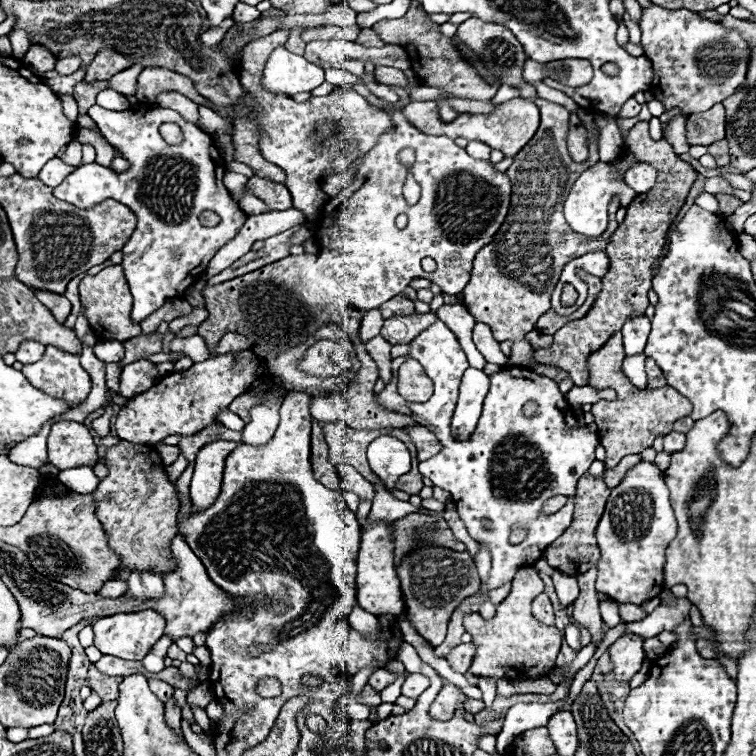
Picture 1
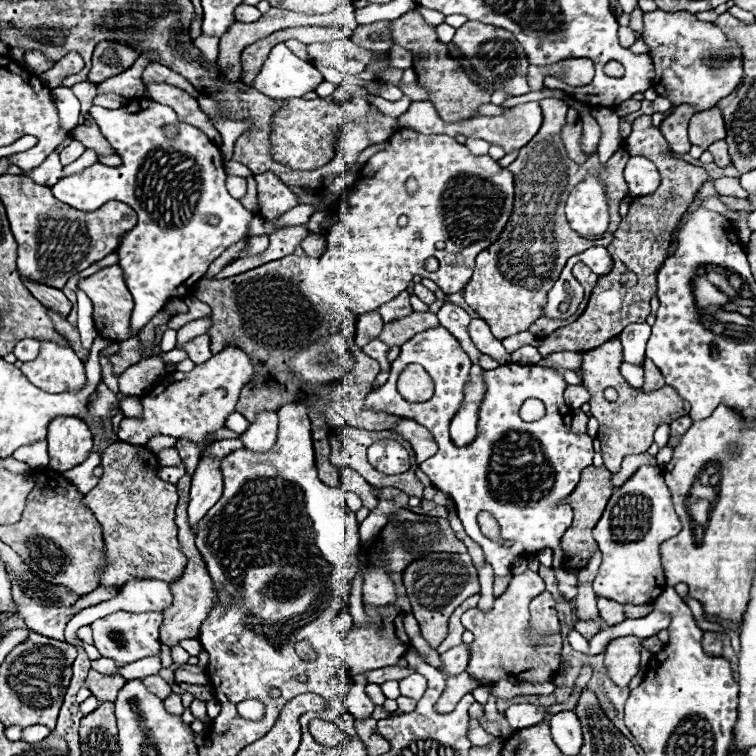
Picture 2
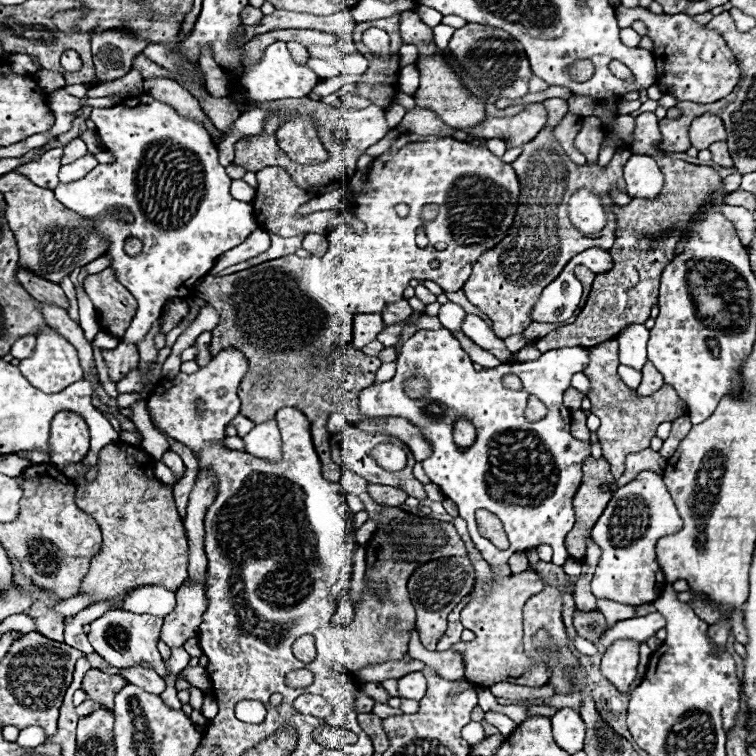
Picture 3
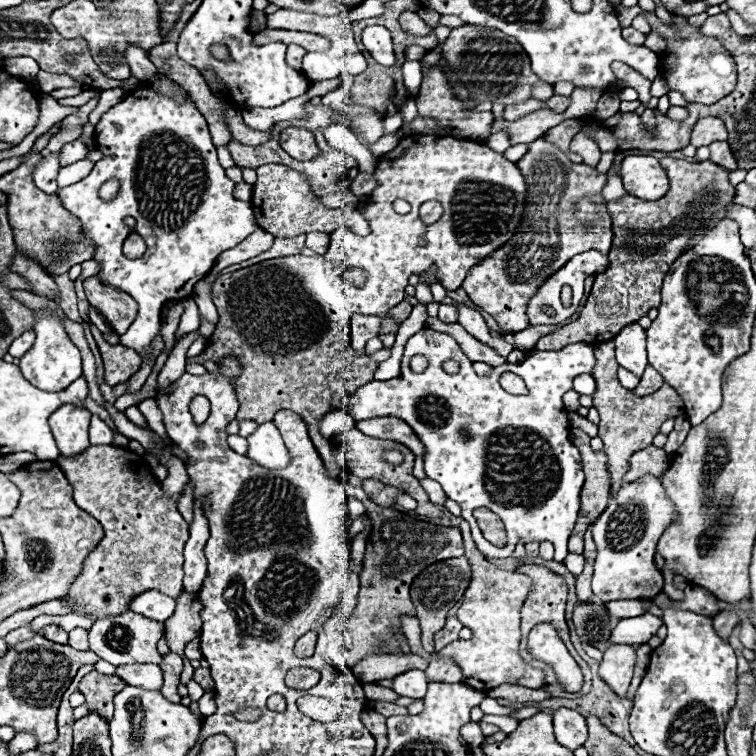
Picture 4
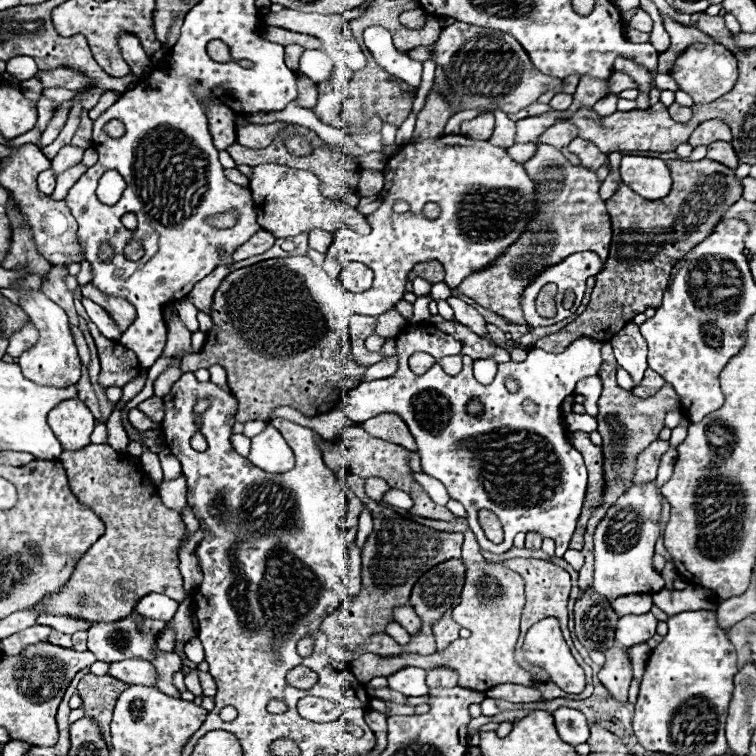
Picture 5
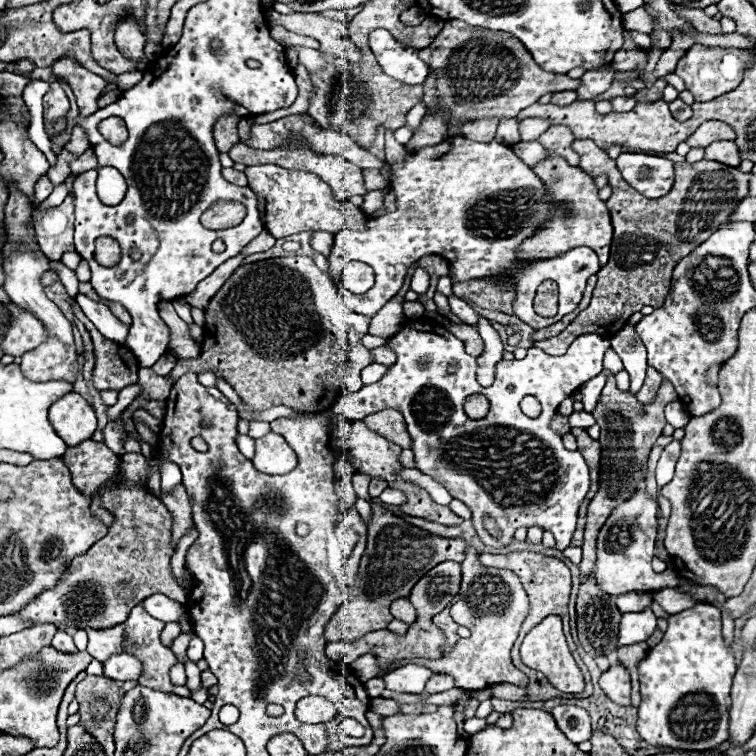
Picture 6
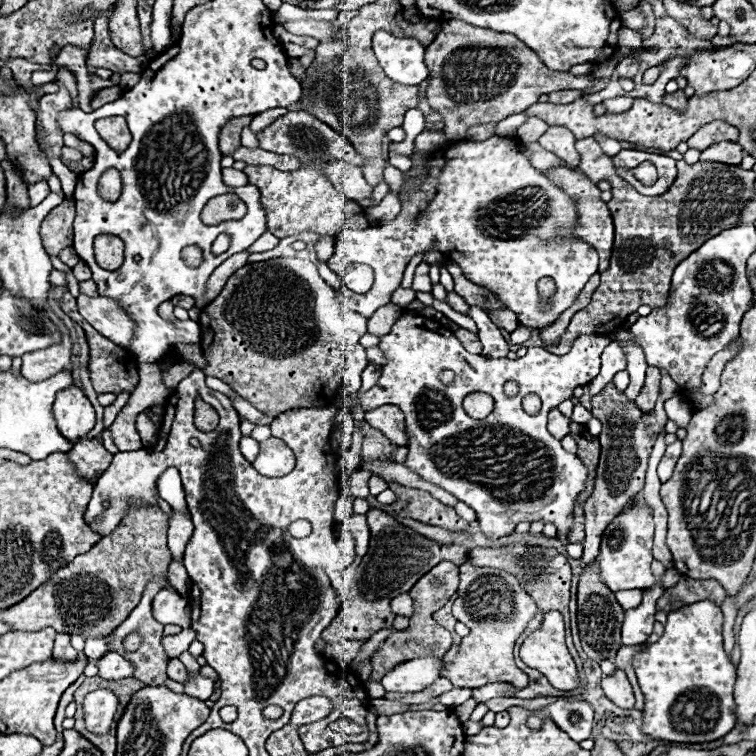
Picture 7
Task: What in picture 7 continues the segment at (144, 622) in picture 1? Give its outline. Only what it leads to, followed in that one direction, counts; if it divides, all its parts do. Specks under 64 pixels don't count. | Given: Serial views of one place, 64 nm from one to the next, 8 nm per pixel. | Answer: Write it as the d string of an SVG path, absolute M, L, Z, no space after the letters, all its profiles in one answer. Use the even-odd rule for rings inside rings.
M104 636L104 638L86 638L86 648L84 648L84 654L92 660L98 660L102 658L102 654L108 654L110 652L110 642L112 642L112 636Z

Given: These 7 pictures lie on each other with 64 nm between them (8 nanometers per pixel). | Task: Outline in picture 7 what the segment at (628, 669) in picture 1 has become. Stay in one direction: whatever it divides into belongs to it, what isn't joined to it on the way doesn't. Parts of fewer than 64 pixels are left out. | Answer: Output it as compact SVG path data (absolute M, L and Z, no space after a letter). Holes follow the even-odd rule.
M616 668L612 674L602 678L602 690L606 692L606 696L620 708L634 708L634 692L632 686L626 678L626 674Z

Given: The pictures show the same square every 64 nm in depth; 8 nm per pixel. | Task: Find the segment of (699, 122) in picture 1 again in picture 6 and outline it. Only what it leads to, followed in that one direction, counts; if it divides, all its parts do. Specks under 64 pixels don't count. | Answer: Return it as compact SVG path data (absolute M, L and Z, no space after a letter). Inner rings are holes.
M710 120L710 122L704 122L702 126L698 126L696 134L692 134L686 142L692 148L706 148L710 142L734 140L734 138L736 138L736 134L734 134L734 130L728 124L718 122L718 120Z

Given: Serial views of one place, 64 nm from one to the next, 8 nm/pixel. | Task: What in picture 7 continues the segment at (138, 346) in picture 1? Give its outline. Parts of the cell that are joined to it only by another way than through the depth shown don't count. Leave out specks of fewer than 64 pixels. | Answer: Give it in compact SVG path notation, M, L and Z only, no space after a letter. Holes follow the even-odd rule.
M66 292L66 294L62 296L62 310L64 310L74 322L78 322L78 324L84 328L84 332L86 332L86 338L88 338L88 344L90 344L90 366L88 366L88 370L90 370L90 378L92 378L94 390L96 390L98 394L102 394L102 392L120 394L120 392L124 392L124 390L134 390L136 384L138 384L138 370L136 370L138 364L136 364L134 354L128 352L128 350L124 350L124 348L120 348L120 346L116 346L114 342L110 342L110 340L104 338L102 334L98 334L98 332L78 314L76 298L74 298L70 292Z

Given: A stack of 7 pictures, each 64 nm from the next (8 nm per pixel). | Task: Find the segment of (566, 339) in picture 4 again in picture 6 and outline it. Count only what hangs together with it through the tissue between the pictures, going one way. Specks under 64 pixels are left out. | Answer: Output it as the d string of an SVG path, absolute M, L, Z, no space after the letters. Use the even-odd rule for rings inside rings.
M574 140L572 150L580 154L580 168L588 174L608 174L612 196L606 200L606 204L612 214L614 238L610 260L596 274L598 284L594 288L590 306L580 312L562 334L534 342L534 346L554 356L564 354L570 342L582 334L598 334L602 338L614 336L620 328L624 328L634 312L642 310L642 306L662 306L670 290L670 274L674 266L698 244L710 238L720 224L728 222L732 210L748 194L748 178L752 176L712 160L700 160L694 164L676 162L676 180L672 190L662 198L650 200L622 180L614 160L610 160L608 154L604 154L604 150L600 150L592 140Z

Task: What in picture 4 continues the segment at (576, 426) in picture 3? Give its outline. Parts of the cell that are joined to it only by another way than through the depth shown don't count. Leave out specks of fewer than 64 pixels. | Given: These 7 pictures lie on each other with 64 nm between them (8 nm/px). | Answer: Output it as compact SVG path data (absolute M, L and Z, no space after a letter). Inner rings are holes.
M572 428L572 440L576 448L582 452L582 466L586 474L586 482L580 494L580 510L578 522L568 540L568 552L582 554L584 550L584 532L588 526L602 514L610 498L610 474L604 452L594 452L590 448L590 436L580 428Z

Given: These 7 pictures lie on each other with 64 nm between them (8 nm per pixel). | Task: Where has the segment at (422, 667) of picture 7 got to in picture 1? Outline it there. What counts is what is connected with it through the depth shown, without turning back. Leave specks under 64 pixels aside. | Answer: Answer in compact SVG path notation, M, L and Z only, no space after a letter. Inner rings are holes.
M410 674L406 682L402 684L402 694L408 698L418 698L426 688L430 686L430 680L422 674Z

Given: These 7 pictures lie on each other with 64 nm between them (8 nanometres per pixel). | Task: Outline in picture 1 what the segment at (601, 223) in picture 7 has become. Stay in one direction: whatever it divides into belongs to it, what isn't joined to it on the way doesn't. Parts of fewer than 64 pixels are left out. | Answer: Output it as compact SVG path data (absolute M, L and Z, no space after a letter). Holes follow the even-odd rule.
M542 98L536 100L536 106L540 108L542 118L540 128L534 138L514 156L512 166L506 170L506 176L512 184L510 210L492 242L476 254L470 282L464 288L464 304L470 314L476 318L476 322L488 324L498 342L512 342L512 362L518 366L532 360L534 350L528 344L526 334L534 330L538 318L550 308L550 296L566 262L588 252L604 250L610 242L610 236L618 228L616 212L608 211L606 242L602 242L600 236L586 238L570 230L562 214L562 202L566 200L572 182L576 182L588 164L592 166L598 162L600 130L594 126L594 140L590 142L588 160L584 164L576 164L566 150L570 112Z

